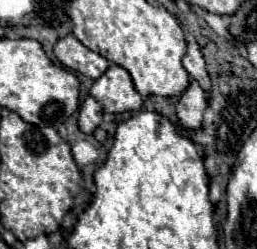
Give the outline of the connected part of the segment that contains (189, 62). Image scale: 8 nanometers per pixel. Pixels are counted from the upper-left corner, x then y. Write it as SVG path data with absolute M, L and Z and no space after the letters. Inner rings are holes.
M189 41L189 45L187 45L187 55L183 59L183 67L187 69L191 79L195 79L203 87L205 93L211 91L211 79L205 71L205 61L203 61L203 55L201 55L199 45L195 41Z

